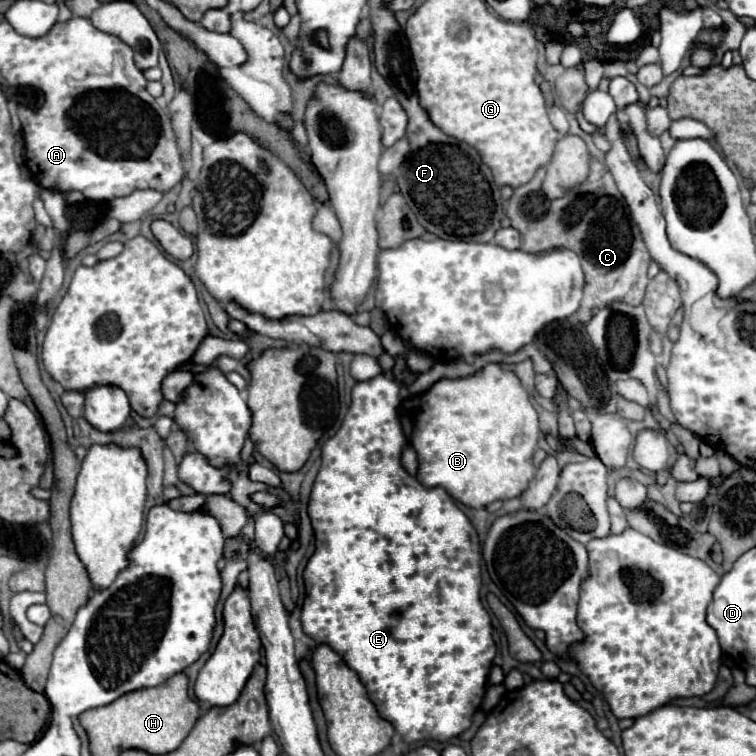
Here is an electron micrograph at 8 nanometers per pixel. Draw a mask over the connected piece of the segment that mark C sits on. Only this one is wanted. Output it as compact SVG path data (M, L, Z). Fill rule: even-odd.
M591 161L589 177L573 193L553 199L551 207L541 221L513 221L513 227L521 233L521 251L543 253L555 247L569 249L583 259L585 291L579 307L581 325L589 323L593 311L607 307L613 299L625 299L625 303L643 303L645 287L649 283L647 267L651 255L641 239L639 227L631 221L629 209L619 193L611 173L599 161Z

